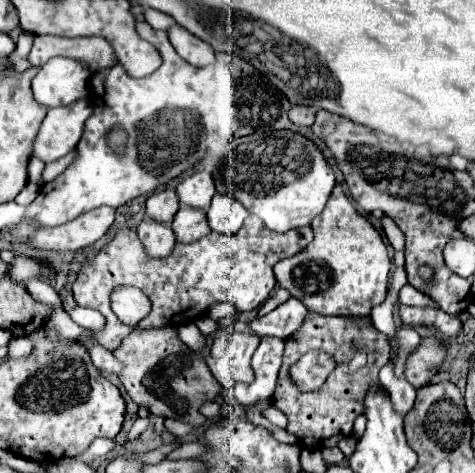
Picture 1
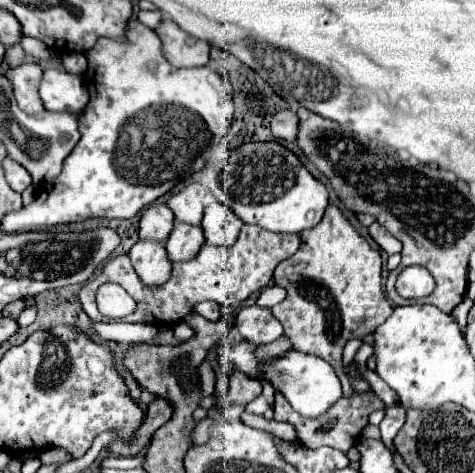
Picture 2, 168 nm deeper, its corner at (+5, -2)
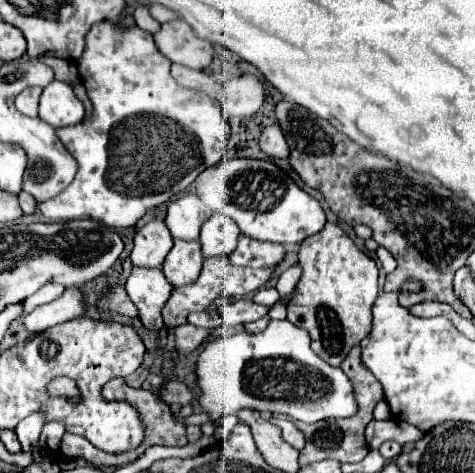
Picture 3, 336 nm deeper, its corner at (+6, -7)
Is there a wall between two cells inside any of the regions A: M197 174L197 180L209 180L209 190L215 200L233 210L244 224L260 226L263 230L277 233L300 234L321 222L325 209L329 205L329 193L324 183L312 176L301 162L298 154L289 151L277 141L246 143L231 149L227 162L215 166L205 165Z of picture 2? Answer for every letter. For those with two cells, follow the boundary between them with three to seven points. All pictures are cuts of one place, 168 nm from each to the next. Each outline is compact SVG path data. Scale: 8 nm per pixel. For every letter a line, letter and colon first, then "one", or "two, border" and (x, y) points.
A: one

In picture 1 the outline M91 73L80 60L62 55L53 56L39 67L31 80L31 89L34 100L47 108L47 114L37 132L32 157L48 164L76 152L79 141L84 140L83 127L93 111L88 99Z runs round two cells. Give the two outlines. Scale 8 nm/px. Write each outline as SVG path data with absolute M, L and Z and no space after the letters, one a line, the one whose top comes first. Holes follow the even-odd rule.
M53 56L39 67L31 80L33 98L47 109L81 101L89 95L91 73L89 67L80 60Z
M88 97L64 107L47 109L33 144L32 157L48 164L76 152L79 141L84 140L83 127L92 111Z

